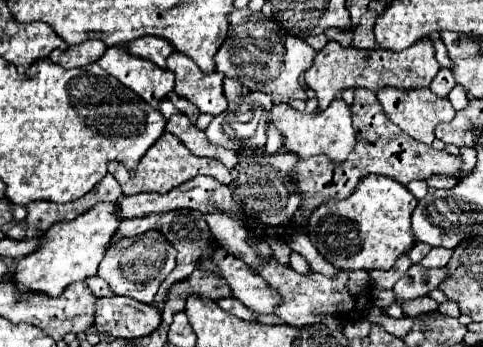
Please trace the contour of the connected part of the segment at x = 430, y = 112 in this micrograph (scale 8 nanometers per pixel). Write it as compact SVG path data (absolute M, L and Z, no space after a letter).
M387 86L385 90L377 90L377 100L381 102L385 114L391 122L395 122L405 134L411 138L431 144L435 140L433 130L439 122L449 122L455 116L455 108L447 98L437 98L429 88L423 90L393 90L393 86Z

